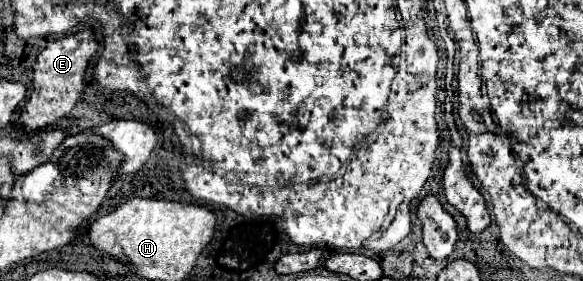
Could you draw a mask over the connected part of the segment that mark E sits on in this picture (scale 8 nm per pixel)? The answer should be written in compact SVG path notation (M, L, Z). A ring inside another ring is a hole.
M84 28L76 34L68 34L60 40L50 42L40 54L34 64L34 78L32 78L32 94L28 102L24 102L18 124L26 130L42 130L48 124L54 124L56 120L70 114L70 110L76 106L82 88L84 88L84 72L90 62L90 58L96 54L98 42L94 38L92 28Z

